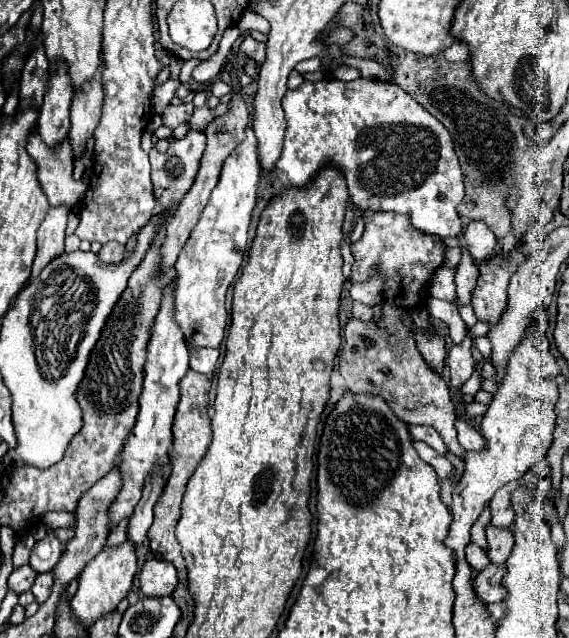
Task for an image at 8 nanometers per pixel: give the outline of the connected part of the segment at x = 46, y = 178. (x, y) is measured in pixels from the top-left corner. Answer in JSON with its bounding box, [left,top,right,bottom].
[27,129,87,207]

